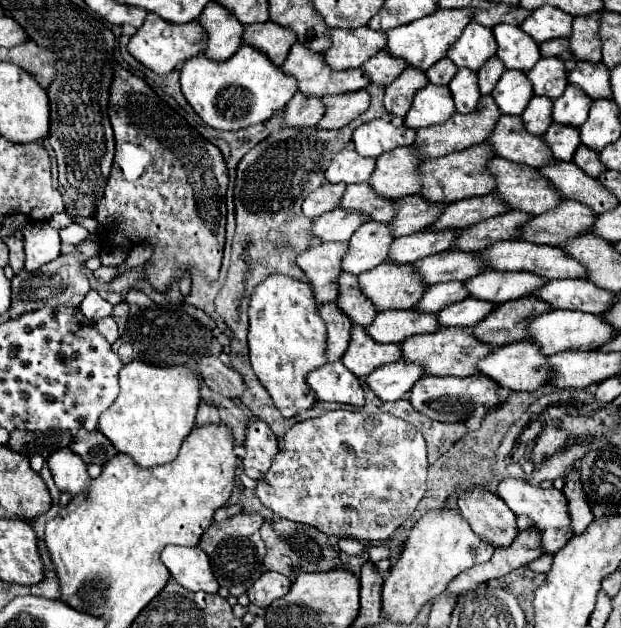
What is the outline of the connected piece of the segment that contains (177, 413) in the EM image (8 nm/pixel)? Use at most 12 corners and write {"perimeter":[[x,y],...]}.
{"perimeter":[[131,361],[99,431],[149,469],[195,425],[201,377]]}

